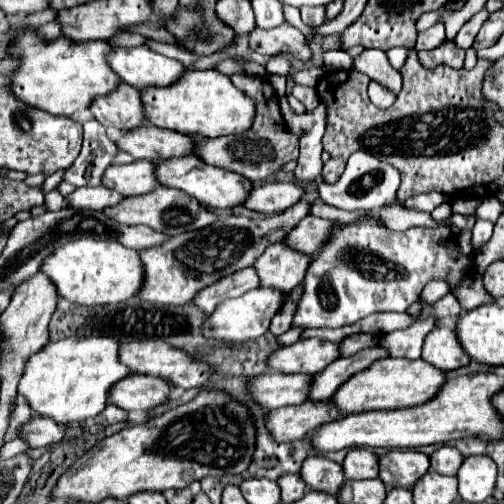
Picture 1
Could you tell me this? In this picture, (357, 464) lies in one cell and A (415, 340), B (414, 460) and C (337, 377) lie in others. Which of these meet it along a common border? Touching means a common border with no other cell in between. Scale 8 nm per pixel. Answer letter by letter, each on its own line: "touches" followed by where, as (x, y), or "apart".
A: apart
B: touches (379, 467)
C: apart

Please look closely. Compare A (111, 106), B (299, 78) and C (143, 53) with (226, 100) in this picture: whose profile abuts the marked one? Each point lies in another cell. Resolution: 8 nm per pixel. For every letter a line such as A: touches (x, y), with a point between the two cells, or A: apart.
A: touches (142, 106)
B: apart
C: touches (164, 85)

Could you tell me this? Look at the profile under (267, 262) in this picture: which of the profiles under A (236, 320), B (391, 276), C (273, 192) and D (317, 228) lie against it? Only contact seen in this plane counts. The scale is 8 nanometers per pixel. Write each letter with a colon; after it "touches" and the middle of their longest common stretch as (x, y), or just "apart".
A: touches (272, 288)
B: touches (305, 270)
C: apart
D: touches (294, 250)

